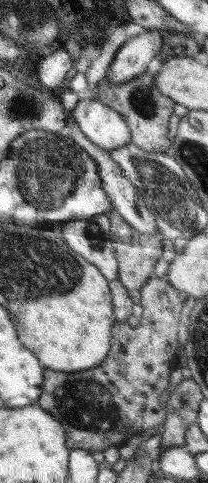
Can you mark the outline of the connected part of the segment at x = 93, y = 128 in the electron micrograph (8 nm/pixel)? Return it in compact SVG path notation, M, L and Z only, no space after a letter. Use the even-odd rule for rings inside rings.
M80 98L72 115L89 141L101 149L120 150L132 142L125 116L98 100Z

